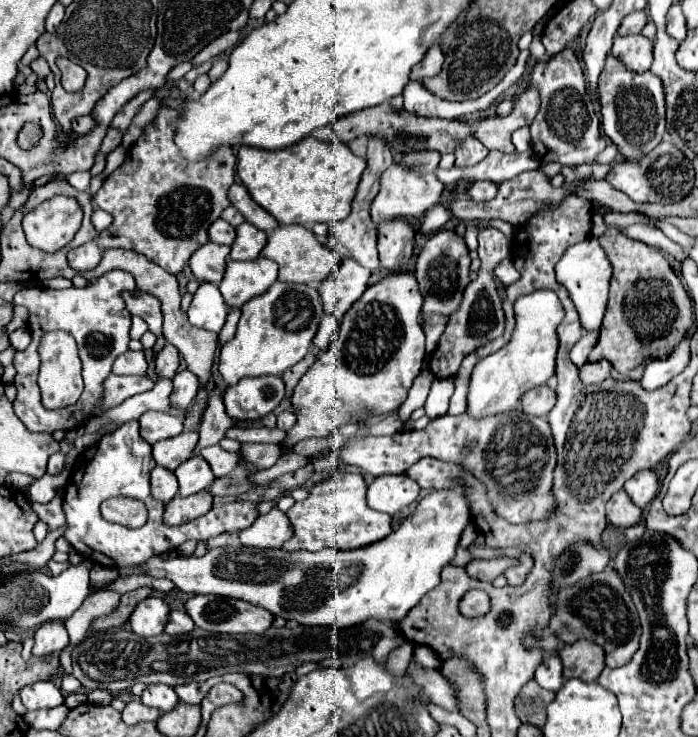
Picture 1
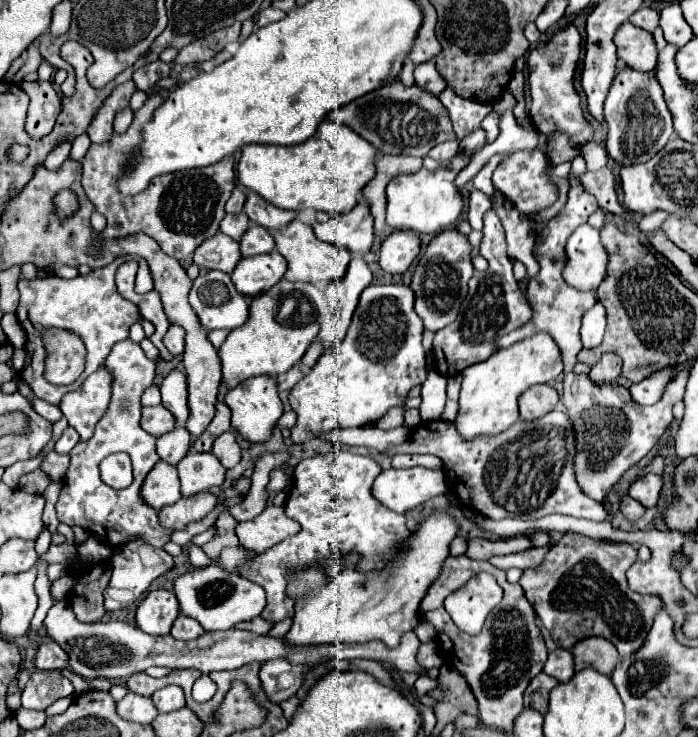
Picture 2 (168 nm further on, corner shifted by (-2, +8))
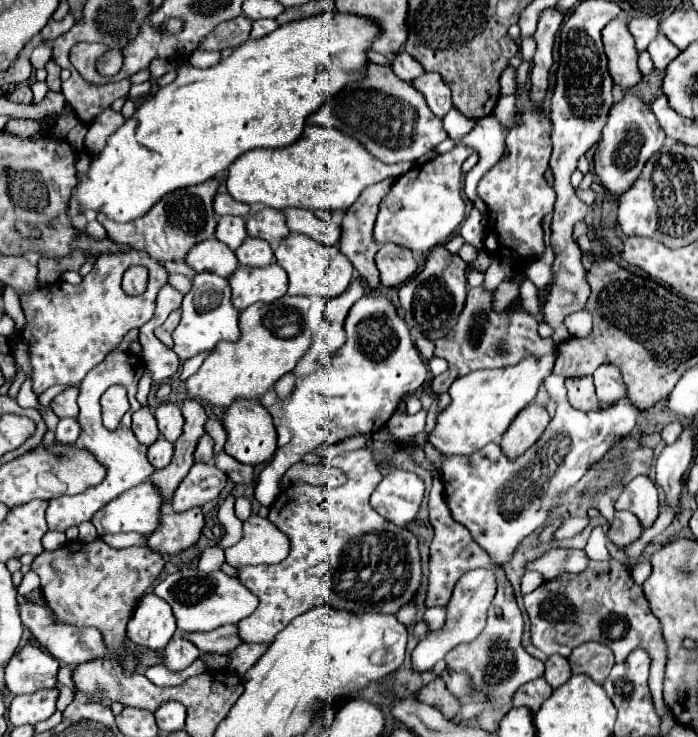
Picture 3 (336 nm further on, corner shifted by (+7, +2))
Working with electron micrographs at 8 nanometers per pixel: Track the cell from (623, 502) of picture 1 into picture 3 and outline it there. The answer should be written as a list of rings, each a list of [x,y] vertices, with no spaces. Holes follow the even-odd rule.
[[[615,511],[615,517],[613,517],[613,521],[609,523],[607,535],[609,535],[609,539],[611,539],[617,547],[625,549],[625,547],[629,547],[633,541],[639,539],[641,531],[643,531],[643,527],[639,525],[639,519],[637,519],[633,513]]]

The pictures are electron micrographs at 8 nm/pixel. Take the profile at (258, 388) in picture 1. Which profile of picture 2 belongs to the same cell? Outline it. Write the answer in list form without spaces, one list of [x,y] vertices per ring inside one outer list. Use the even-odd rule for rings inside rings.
[[[260,375],[256,379],[246,379],[240,387],[234,387],[226,395],[226,405],[232,411],[232,427],[248,441],[248,443],[264,443],[272,437],[276,421],[282,415],[282,401],[278,397],[276,381],[268,375]]]

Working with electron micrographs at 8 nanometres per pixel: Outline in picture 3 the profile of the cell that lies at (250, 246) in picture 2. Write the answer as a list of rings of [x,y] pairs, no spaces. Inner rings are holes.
[[[247,237],[243,241],[243,245],[235,251],[235,255],[237,255],[241,265],[247,265],[247,267],[265,267],[273,259],[273,249],[271,249],[271,245],[265,239]]]

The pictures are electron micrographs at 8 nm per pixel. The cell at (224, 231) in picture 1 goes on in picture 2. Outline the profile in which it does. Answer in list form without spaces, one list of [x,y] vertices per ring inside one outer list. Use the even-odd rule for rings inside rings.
[[[228,213],[228,215],[222,219],[222,223],[220,223],[220,231],[226,233],[228,237],[236,239],[236,241],[242,239],[242,235],[246,233],[248,227],[250,227],[250,219],[248,219],[246,213],[238,213],[238,215],[230,215],[230,213]]]

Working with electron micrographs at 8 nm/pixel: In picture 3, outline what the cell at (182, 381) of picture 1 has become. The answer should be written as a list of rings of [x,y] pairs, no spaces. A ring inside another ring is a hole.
[[[161,403],[157,409],[155,409],[155,419],[159,423],[159,431],[161,435],[175,443],[183,431],[183,415],[181,415],[181,409],[175,405],[175,403]]]

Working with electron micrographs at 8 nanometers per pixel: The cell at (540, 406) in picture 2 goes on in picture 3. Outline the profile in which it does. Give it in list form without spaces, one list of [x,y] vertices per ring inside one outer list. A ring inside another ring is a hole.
[[[531,403],[527,409],[523,409],[523,413],[519,413],[519,417],[511,423],[511,429],[507,429],[507,433],[501,439],[501,449],[509,459],[519,457],[523,451],[527,451],[543,433],[543,429],[549,423],[549,413],[545,409],[545,405],[539,403]]]

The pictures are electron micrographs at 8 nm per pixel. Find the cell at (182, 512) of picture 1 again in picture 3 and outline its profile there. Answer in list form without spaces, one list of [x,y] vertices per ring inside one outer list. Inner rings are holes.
[[[187,509],[183,513],[165,513],[159,527],[149,535],[149,547],[165,555],[177,555],[191,547],[205,525],[201,509]]]

